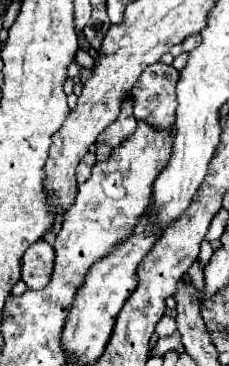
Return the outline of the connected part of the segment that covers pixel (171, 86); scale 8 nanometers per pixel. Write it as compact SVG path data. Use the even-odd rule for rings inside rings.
M156 62L142 72L138 84L132 88L136 120L144 120L158 128L174 124L178 76L180 74L174 66L162 62Z

